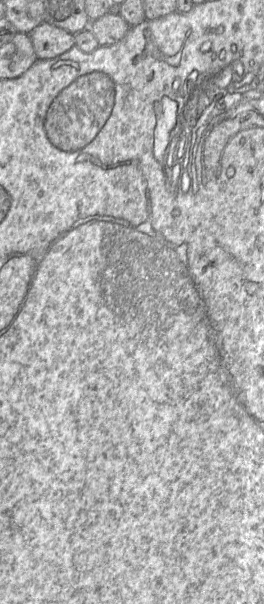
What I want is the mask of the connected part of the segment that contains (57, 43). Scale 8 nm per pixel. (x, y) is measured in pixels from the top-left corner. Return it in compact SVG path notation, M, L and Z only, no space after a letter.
M47 22L28 33L37 59L53 59L75 46L74 35Z

